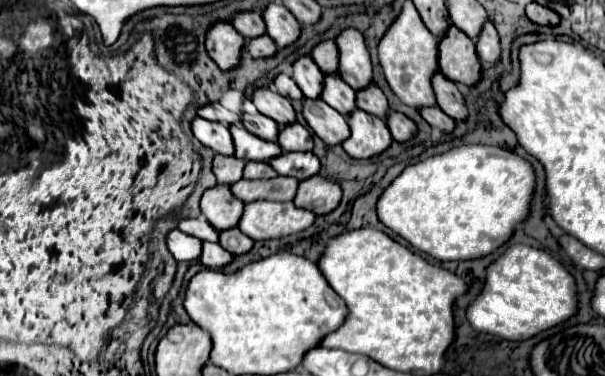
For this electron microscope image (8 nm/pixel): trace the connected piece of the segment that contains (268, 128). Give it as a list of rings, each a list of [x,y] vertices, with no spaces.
[[[244,113],[242,123],[250,133],[254,133],[260,139],[266,139],[266,141],[276,141],[278,139],[280,125],[266,115],[260,115],[260,113],[258,115],[248,115],[248,113]]]

